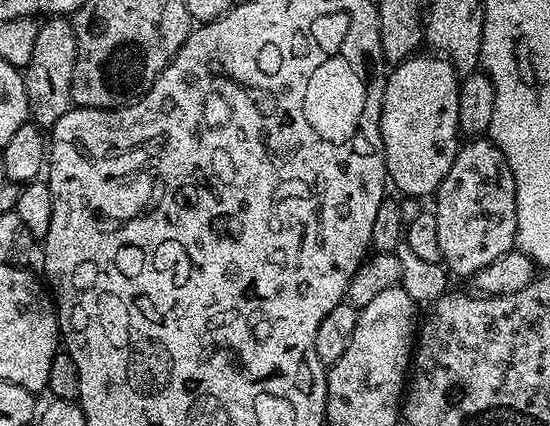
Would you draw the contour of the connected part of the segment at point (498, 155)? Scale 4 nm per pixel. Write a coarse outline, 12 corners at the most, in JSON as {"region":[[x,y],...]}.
{"region":[[489,139],[432,206],[442,261],[473,278],[515,248],[516,183]]}

